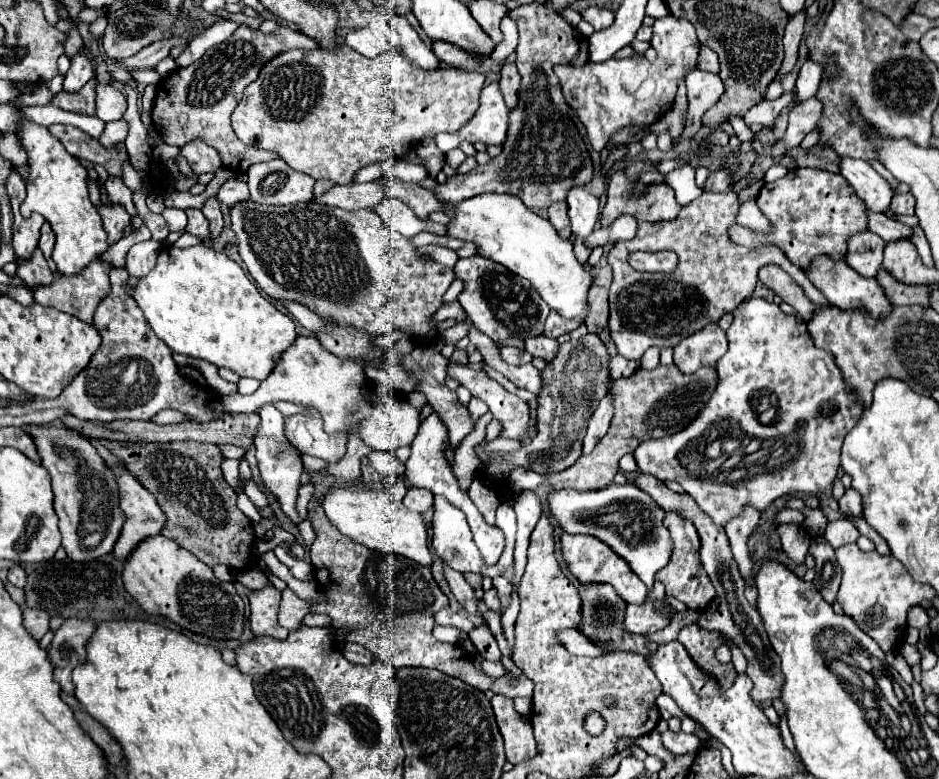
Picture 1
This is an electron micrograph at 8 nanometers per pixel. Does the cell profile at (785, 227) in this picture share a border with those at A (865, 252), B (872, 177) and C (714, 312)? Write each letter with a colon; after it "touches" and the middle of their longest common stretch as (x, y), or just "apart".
A: touches (848, 239)
B: touches (854, 191)
C: touches (764, 245)

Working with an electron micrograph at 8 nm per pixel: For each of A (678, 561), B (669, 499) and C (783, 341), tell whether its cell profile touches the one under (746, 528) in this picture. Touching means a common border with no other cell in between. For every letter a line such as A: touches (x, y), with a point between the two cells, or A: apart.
A: apart
B: touches (733, 555)
C: touches (741, 512)

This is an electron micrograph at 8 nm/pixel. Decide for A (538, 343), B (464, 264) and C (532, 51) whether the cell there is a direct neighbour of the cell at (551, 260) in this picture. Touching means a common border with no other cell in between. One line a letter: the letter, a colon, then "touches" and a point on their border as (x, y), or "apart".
A: apart
B: touches (518, 275)
C: touches (503, 193)

